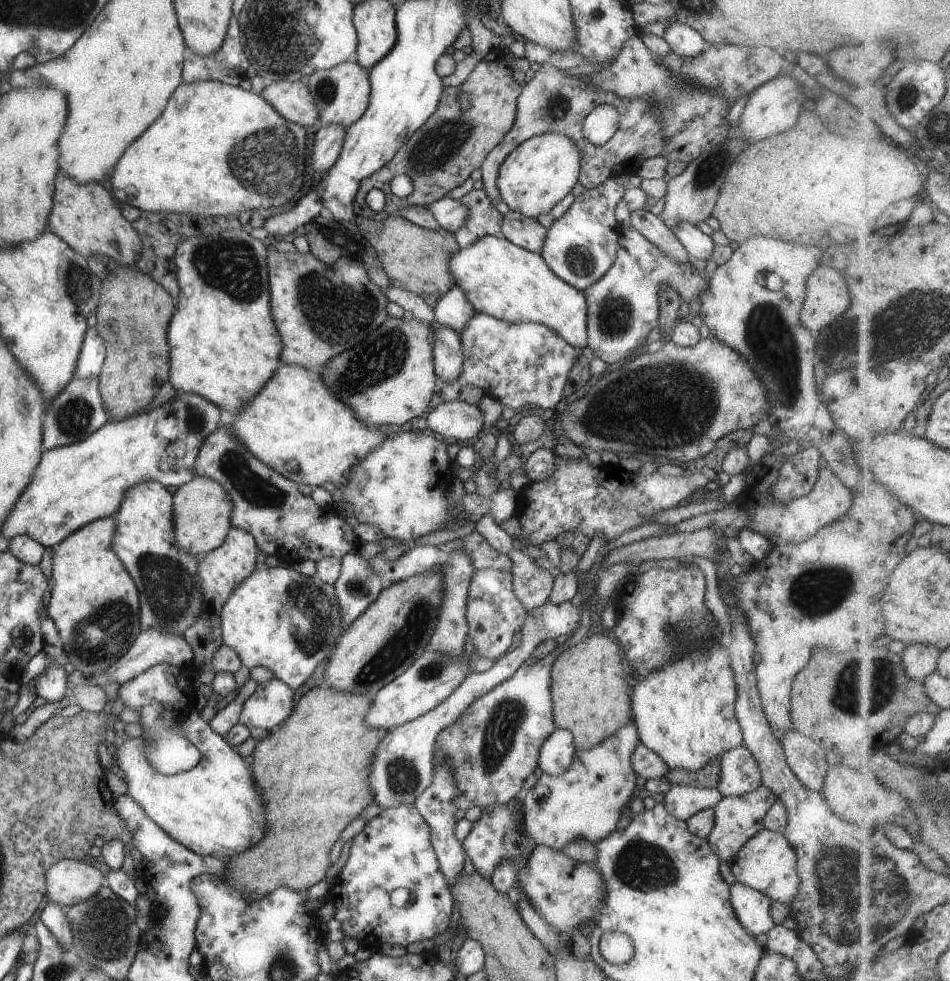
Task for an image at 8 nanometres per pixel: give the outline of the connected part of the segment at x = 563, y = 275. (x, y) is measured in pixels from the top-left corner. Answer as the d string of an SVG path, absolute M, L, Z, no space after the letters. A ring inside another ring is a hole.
M606 178L597 186L585 189L579 196L573 199L571 206L565 212L556 218L546 230L540 251L538 252L545 264L552 273L555 273L561 280L576 289L583 290L590 284L598 281L615 260L616 248L618 245L619 235L621 233L620 225L613 217L613 209L618 200L622 198L625 187L615 178Z

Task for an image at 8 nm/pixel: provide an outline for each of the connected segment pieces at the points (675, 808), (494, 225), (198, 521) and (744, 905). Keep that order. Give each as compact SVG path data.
M671 785L664 794L667 814L686 821L692 814L704 808L713 808L722 794L717 789L697 788L691 785Z
M483 189L470 190L459 199L467 208L468 215L455 232L454 237L460 248L474 243L481 235L501 237L502 215L490 203Z
M195 475L172 494L172 541L179 550L202 556L218 547L230 526L232 502L223 487L212 478Z
M737 881L730 885L729 890L729 902L736 919L748 933L757 936L766 933L774 925L769 912L769 897Z

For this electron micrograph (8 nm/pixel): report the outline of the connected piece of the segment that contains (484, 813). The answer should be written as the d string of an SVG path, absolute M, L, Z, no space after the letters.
M511 799L501 806L491 806L481 809L481 815L478 820L472 822L469 834L460 842L464 853L471 860L474 870L484 879L489 879L494 868L505 858L511 858L513 864L518 865L521 859L526 859L536 844L519 831L518 821L520 812L516 809L516 802Z

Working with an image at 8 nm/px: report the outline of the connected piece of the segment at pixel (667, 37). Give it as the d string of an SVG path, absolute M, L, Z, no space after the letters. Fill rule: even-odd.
M677 20L666 25L662 37L670 52L683 58L697 56L708 47L708 42L696 30Z

